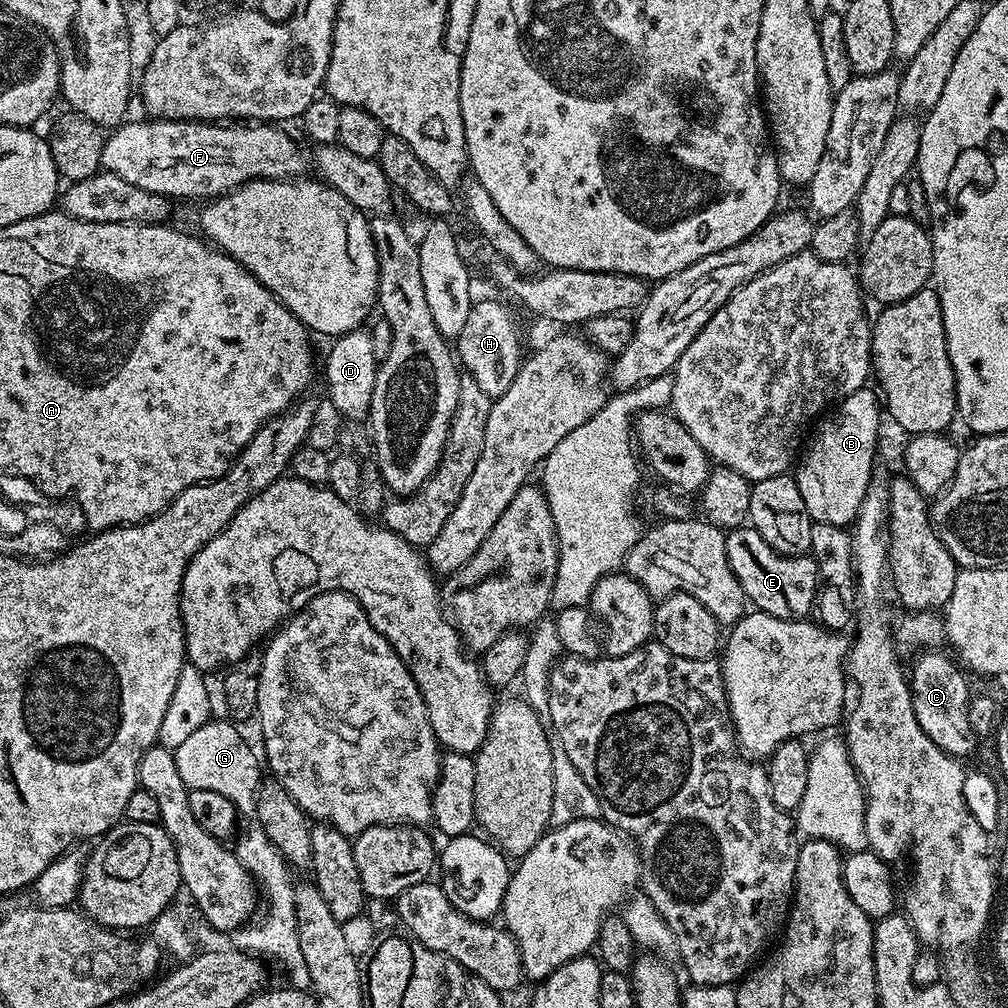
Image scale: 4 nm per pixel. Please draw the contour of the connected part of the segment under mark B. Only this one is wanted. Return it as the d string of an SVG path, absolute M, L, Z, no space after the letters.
M865 386L854 390L854 394L839 401L815 425L816 433L812 441L810 436L795 465L798 491L815 523L839 528L851 525L862 506L862 498L866 498L866 490L874 475L872 463L876 460L876 443L880 440L880 412L882 416L881 397L870 389Z

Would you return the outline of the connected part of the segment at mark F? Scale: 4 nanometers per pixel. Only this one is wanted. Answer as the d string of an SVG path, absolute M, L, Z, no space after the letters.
M143 118L144 120L136 120L125 122L107 133L104 145L102 146L102 162L100 163L103 171L110 174L118 174L118 178L123 178L125 182L131 182L133 186L142 186L142 190L150 190L154 194L162 194L169 198L177 198L181 196L184 200L200 200L207 201L209 198L224 196L227 192L233 192L238 186L242 186L251 180L286 180L296 178L301 175L300 172L304 168L304 152L283 132L283 127L273 126L268 122L256 122L251 126L221 126L216 122L201 122L198 120L158 120L155 118Z

